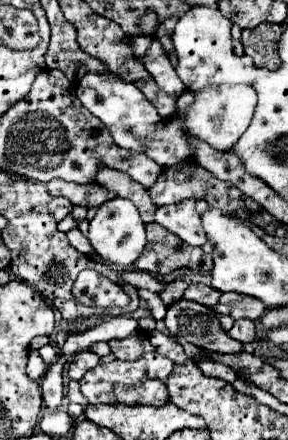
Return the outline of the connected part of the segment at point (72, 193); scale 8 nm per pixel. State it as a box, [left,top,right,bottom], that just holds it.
[46,179,114,207]

